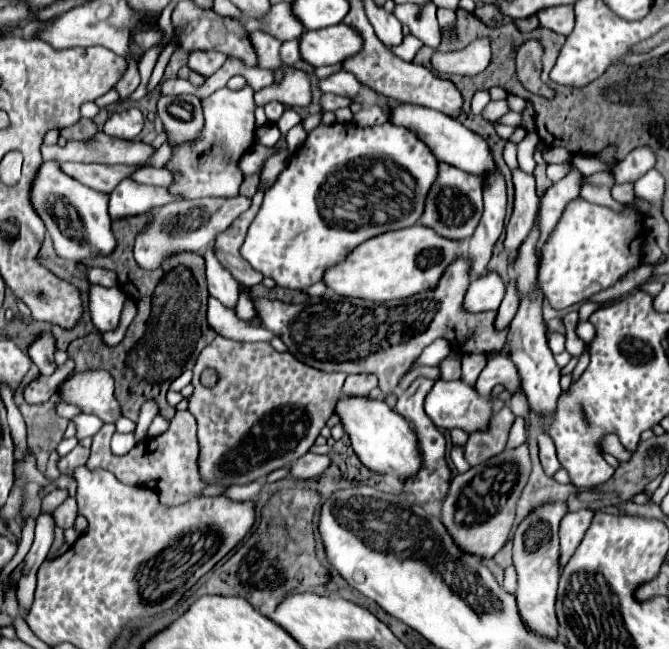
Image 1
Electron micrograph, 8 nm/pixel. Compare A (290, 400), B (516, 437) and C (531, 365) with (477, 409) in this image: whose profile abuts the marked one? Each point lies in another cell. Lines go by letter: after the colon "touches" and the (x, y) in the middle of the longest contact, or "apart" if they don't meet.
A: apart
B: apart
C: apart

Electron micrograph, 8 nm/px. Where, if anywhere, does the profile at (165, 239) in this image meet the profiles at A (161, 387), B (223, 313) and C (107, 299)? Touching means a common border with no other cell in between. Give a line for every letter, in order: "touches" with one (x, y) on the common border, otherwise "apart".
A: touches (164, 259)
B: apart
C: apart

